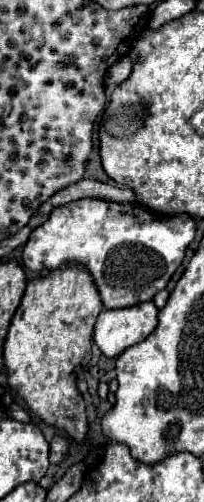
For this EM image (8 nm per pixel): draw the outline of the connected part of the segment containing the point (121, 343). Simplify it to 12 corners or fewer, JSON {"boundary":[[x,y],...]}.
{"boundary":[[152,302],[102,310],[94,342],[114,358],[156,328]]}

